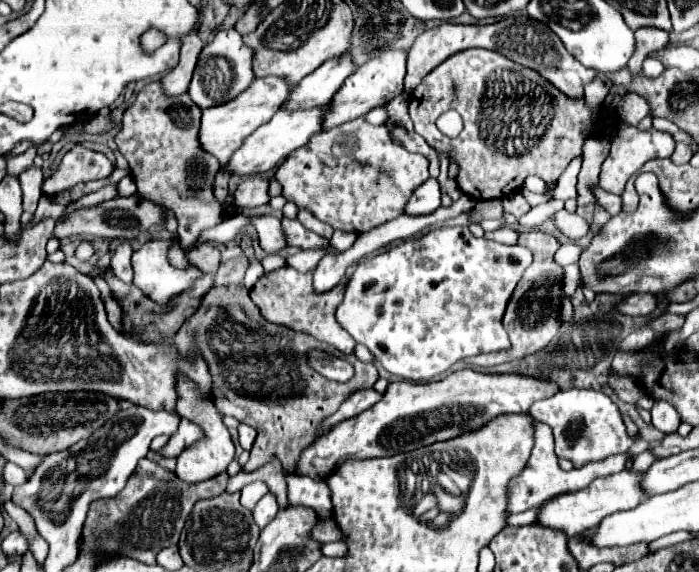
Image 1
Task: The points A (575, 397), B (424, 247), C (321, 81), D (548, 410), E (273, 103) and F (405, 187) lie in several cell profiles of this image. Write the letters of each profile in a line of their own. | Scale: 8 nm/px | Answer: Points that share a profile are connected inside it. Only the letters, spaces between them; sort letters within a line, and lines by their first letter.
A D
B
C
E
F

